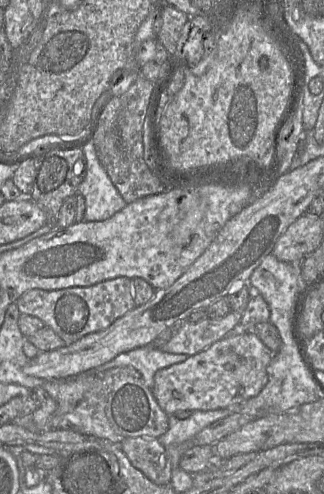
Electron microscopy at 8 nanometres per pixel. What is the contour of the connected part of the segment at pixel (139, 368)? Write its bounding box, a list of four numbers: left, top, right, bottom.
[94,345,187,390]

